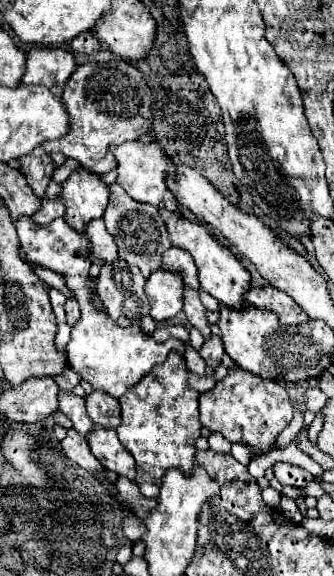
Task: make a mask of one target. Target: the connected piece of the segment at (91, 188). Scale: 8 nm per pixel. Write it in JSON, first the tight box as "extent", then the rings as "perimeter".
{"extent":[63,167,109,231],"perimeter":[[[83,167],[73,171],[63,187],[63,201],[65,201],[65,221],[69,227],[83,231],[89,221],[101,219],[103,211],[109,201],[107,185],[91,171]]]}

